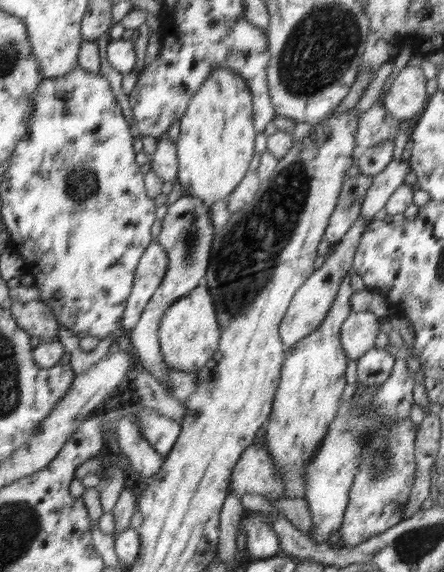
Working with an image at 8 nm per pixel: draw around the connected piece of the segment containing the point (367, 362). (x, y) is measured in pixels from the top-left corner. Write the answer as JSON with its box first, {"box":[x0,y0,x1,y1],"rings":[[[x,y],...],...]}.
{"box":[357,349,396,386],"rings":[[[386,349],[368,350],[357,360],[357,382],[366,386],[381,385],[390,376],[396,359]]]}

